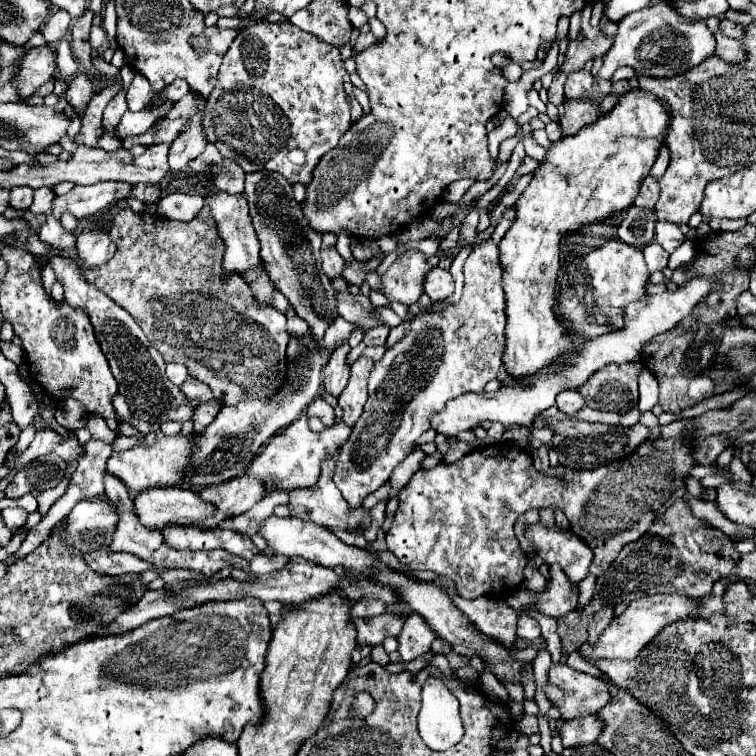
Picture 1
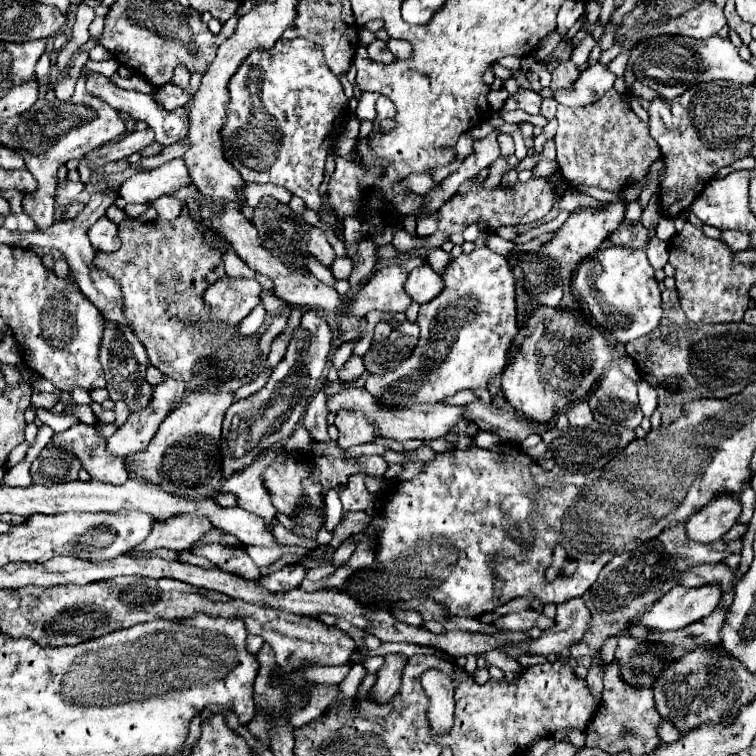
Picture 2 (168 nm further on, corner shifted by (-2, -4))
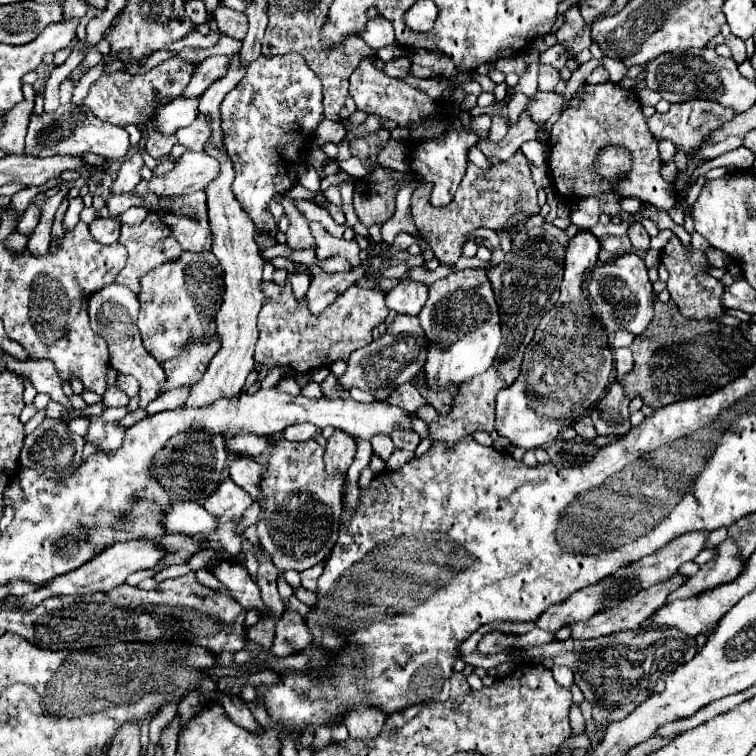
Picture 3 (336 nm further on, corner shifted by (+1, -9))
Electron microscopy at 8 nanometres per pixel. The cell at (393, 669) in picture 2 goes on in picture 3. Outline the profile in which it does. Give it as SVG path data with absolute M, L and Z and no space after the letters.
M357 705L353 713L345 715L345 725L351 739L373 739L377 737L377 733L381 733L385 719L387 715L379 707Z

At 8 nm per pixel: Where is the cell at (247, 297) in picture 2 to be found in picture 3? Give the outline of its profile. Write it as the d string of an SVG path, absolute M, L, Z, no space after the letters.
M215 333L215 337L211 339L211 343L205 341L195 341L193 345L185 345L185 353L181 353L181 357L173 357L169 361L163 363L163 369L167 373L167 381L165 387L161 391L169 391L175 389L179 385L193 385L201 379L201 375L205 373L209 361L213 359L213 355L219 349L219 335Z

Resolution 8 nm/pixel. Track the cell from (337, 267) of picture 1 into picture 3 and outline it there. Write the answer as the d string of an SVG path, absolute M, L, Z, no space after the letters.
M285 199L283 207L285 207L285 215L291 221L289 231L287 231L287 245L297 251L299 249L315 249L315 237L311 235L307 219L293 207L291 199Z

